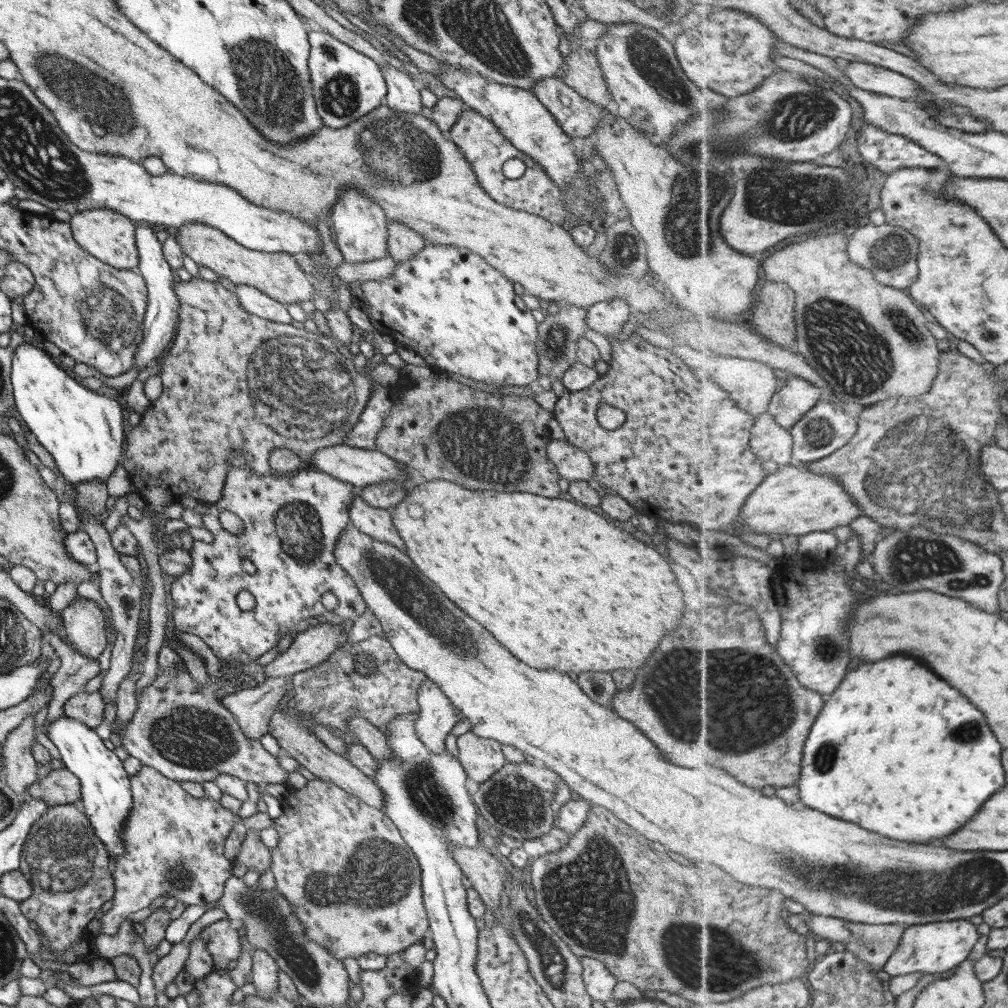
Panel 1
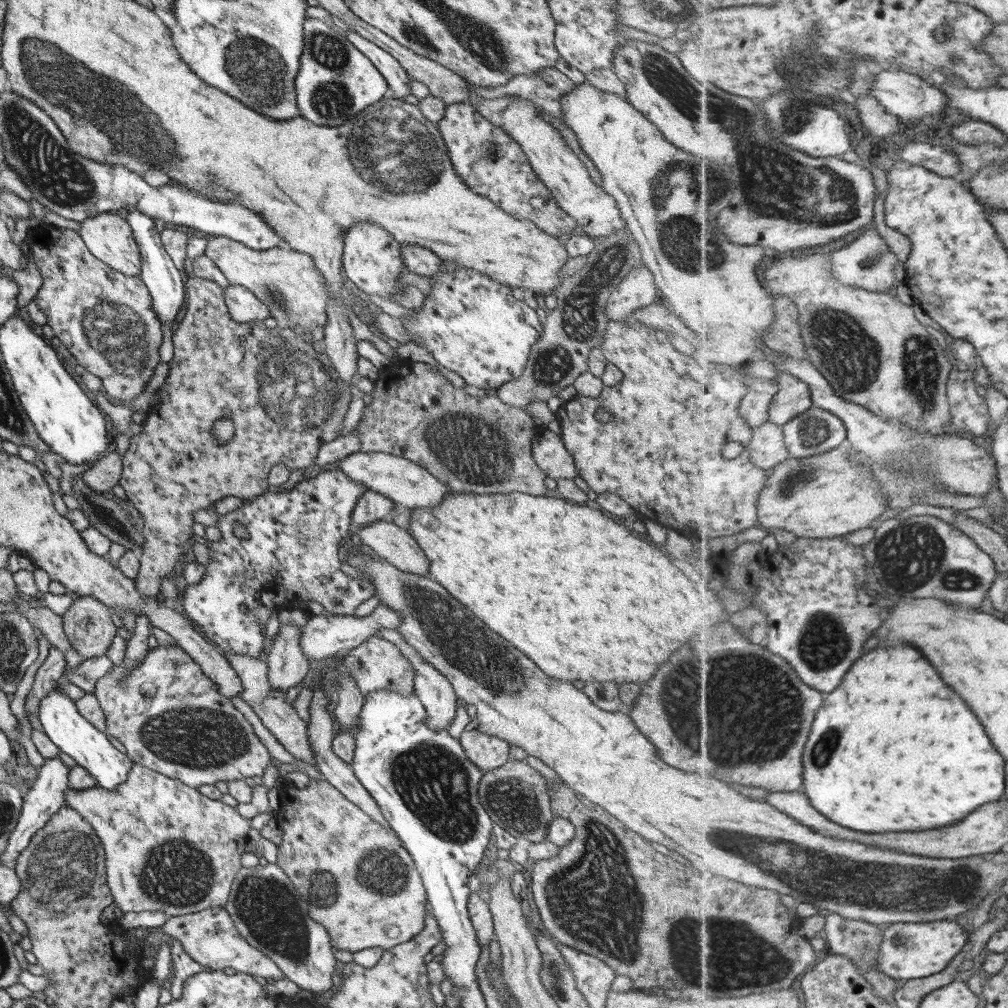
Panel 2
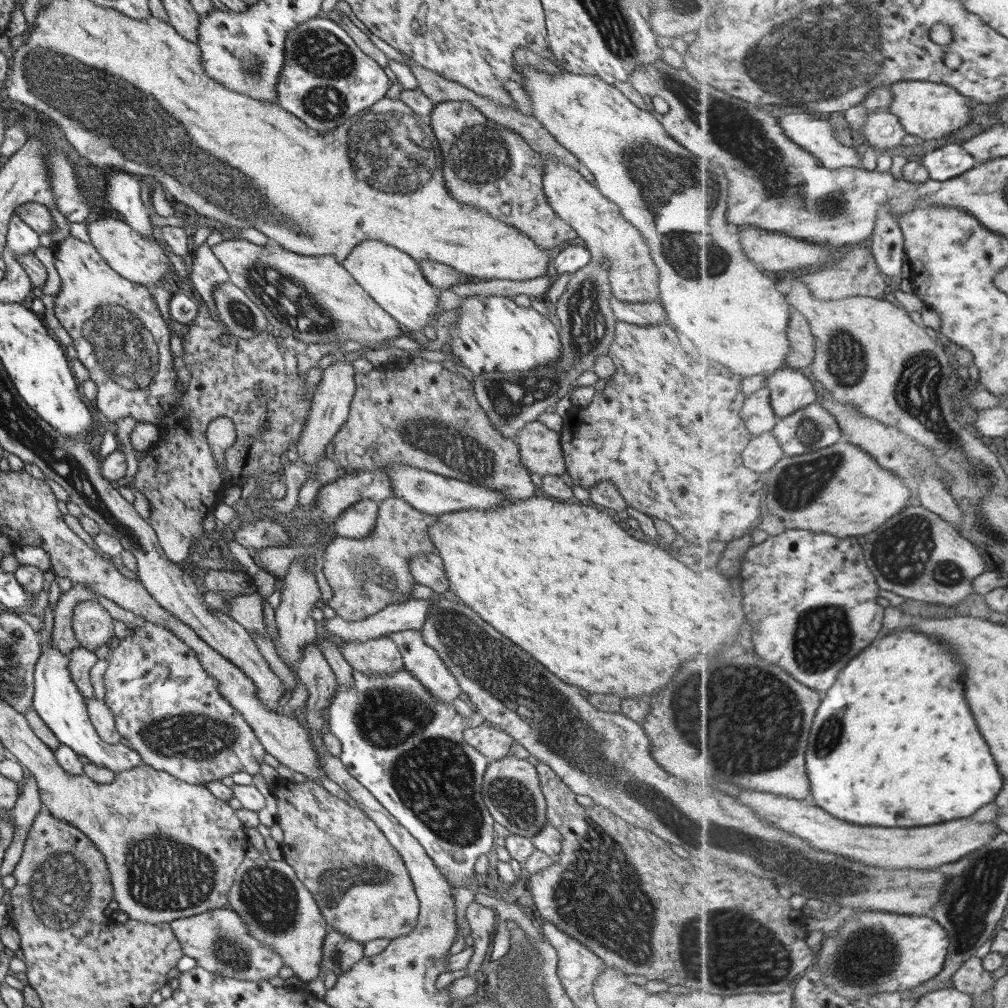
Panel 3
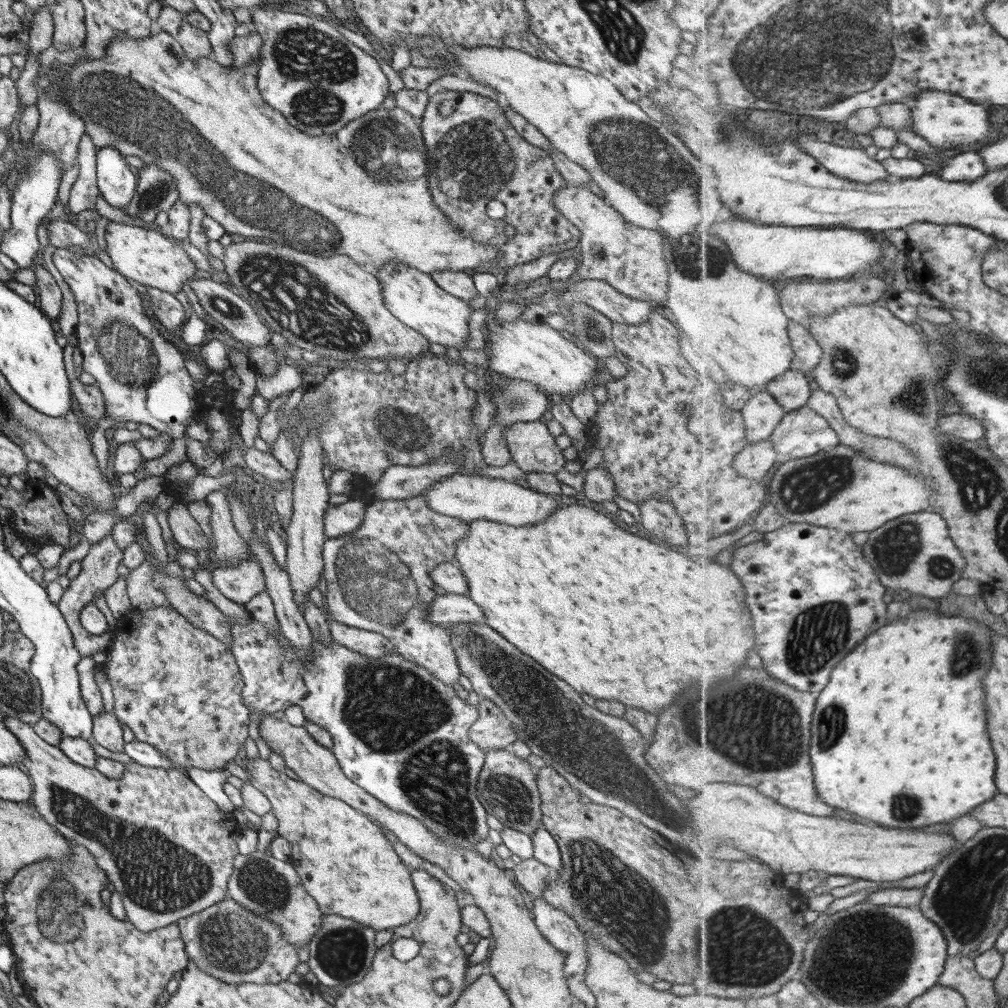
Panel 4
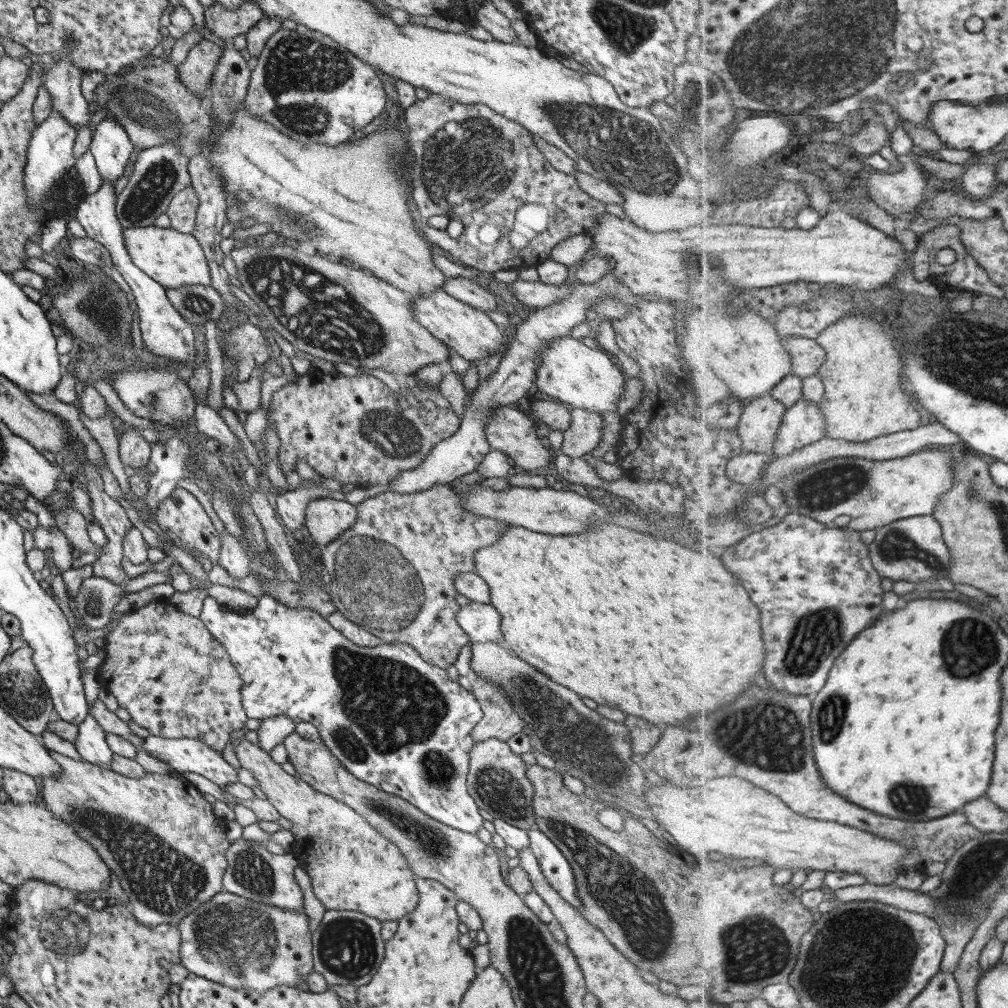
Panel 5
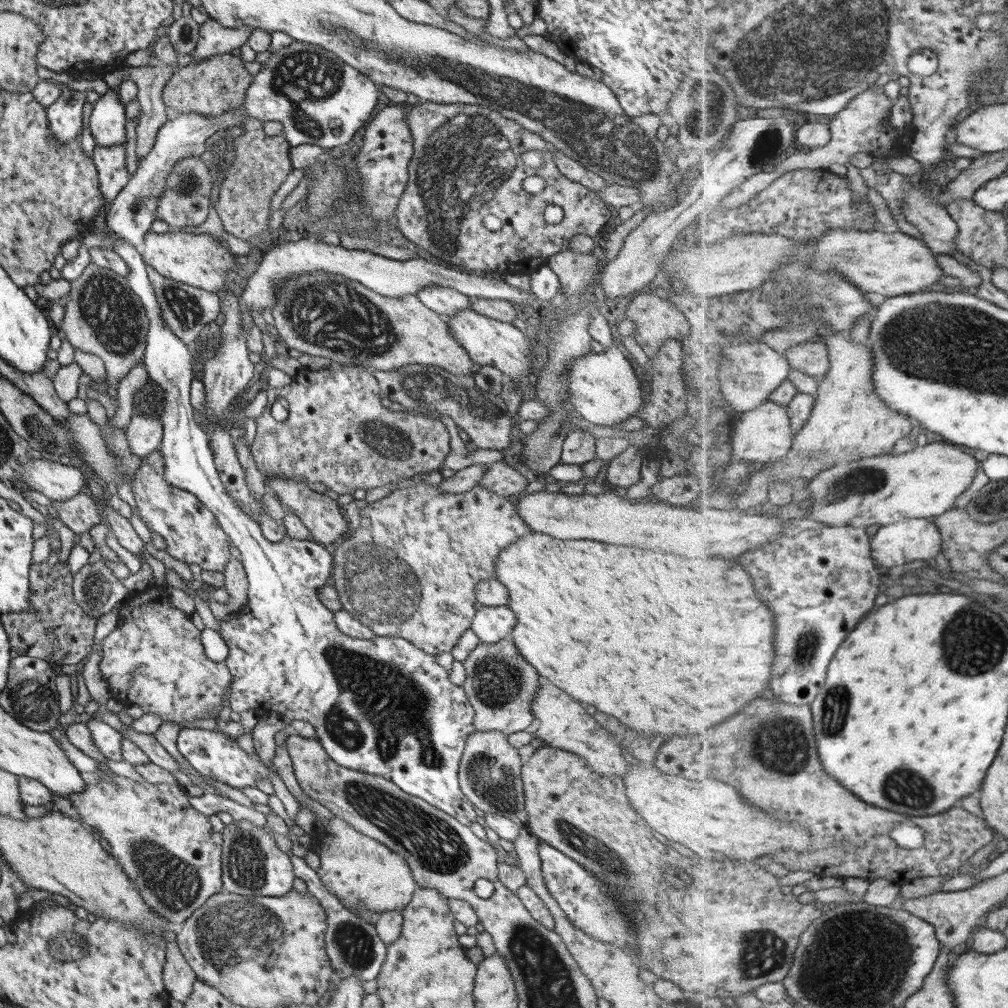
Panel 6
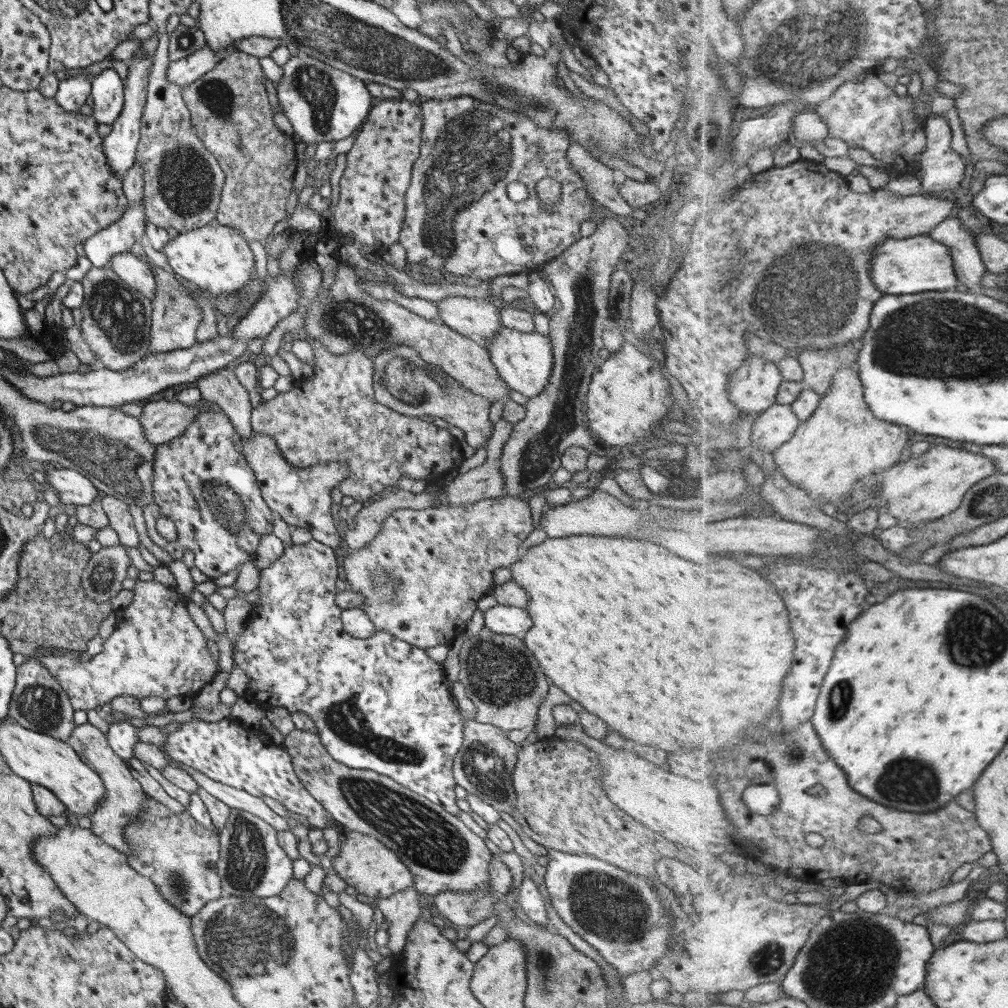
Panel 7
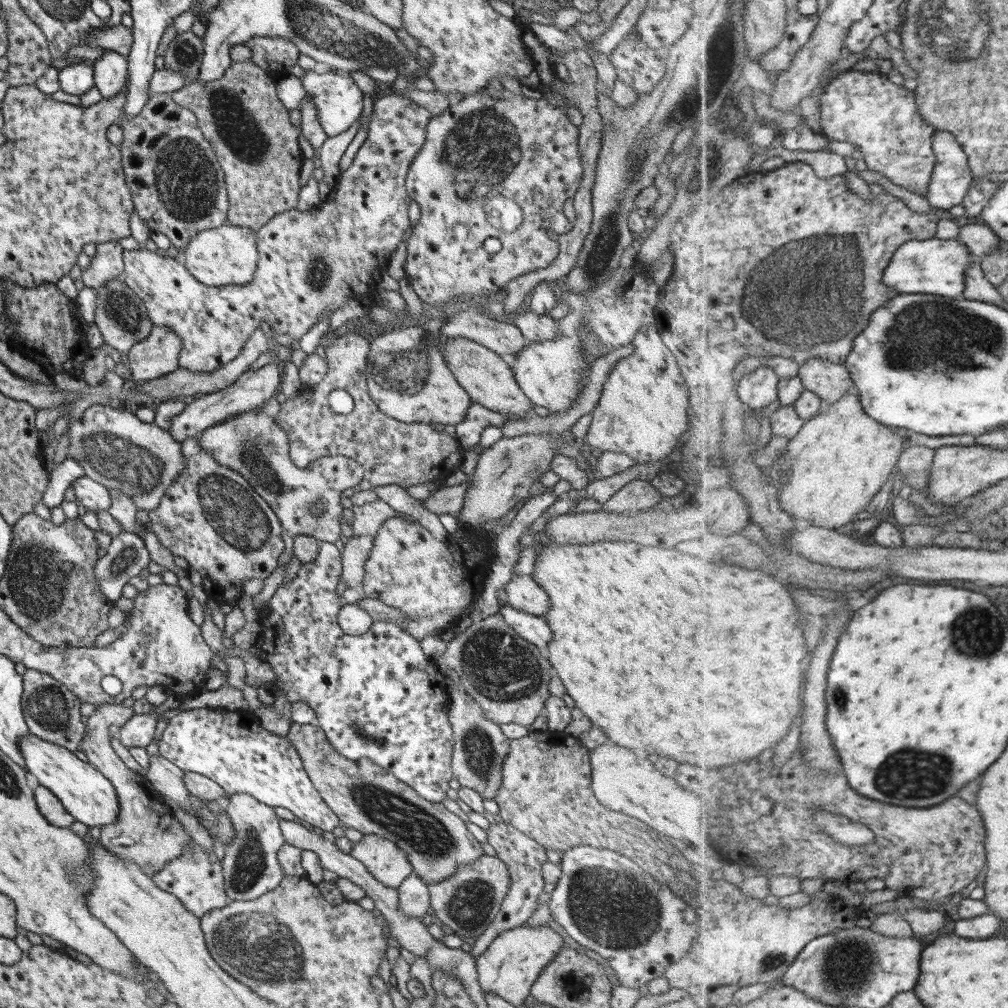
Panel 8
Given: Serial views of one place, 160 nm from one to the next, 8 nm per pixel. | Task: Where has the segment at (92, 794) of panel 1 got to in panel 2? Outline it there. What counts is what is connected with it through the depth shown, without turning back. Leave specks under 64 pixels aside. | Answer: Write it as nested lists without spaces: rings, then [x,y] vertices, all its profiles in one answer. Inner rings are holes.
[[[57,686],[53,687],[38,704],[38,719],[41,724],[42,731],[47,735],[47,738],[51,740],[53,744],[61,751],[70,756],[77,765],[83,770],[87,771],[93,779],[96,780],[96,786],[104,788],[107,791],[115,791],[125,779],[126,774],[132,765],[132,760],[124,753],[122,754],[119,750],[115,749],[107,738],[106,733],[99,732],[90,722],[87,722],[83,716],[77,712],[75,703],[69,699],[65,694],[61,693]]]

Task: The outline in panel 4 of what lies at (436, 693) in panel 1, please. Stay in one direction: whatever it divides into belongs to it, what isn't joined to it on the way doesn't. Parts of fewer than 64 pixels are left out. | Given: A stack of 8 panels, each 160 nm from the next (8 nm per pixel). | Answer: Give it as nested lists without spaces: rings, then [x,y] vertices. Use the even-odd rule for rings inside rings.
[[[415,495],[403,500],[377,499],[371,502],[369,506],[364,508],[363,520],[353,532],[338,537],[328,538],[322,544],[322,561],[324,564],[323,577],[326,582],[327,592],[327,614],[345,626],[352,626],[383,635],[387,640],[391,641],[395,652],[403,658],[410,660],[412,663],[417,663],[420,667],[426,668],[431,675],[437,680],[440,680],[444,685],[447,685],[448,687],[452,686],[453,683],[457,682],[457,677],[461,676],[461,674],[459,667],[457,666],[454,650],[450,645],[450,632],[445,625],[432,623],[424,616],[426,616],[427,605],[433,603],[433,599],[437,597],[437,594],[435,594],[436,584],[429,578],[429,571],[433,570],[438,564],[455,562],[454,548],[456,540],[463,538],[466,534],[468,534],[468,522],[463,521],[462,519],[453,518],[452,516],[440,515],[438,512],[432,511],[428,507],[427,501],[424,499],[423,495]]]

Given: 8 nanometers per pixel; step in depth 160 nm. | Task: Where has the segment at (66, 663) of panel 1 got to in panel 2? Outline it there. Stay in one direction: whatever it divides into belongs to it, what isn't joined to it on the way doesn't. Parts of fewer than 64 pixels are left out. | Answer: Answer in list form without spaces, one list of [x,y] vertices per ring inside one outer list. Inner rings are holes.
[[[105,655],[87,658],[72,670],[65,668],[60,682],[71,683],[85,693],[93,693],[97,679],[101,678],[111,667],[112,663]]]

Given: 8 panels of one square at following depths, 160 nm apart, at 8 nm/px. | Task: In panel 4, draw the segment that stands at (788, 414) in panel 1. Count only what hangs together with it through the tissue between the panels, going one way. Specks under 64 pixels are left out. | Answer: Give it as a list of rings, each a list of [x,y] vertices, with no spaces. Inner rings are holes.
[[[793,369],[771,381],[765,389],[783,405],[787,413],[807,405],[812,395],[805,373]]]

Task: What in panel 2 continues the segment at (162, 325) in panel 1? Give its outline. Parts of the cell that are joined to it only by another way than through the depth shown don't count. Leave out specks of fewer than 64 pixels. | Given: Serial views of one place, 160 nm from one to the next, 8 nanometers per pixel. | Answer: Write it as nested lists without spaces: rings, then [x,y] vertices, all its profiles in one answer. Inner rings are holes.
[[[131,209],[127,211],[125,220],[130,226],[140,254],[141,268],[138,276],[143,281],[151,297],[155,320],[157,320],[160,325],[168,324],[171,326],[173,322],[179,319],[179,308],[185,304],[183,297],[185,278],[182,273],[183,270],[179,270],[174,266],[166,250],[162,247],[160,233],[157,233],[150,216]]]

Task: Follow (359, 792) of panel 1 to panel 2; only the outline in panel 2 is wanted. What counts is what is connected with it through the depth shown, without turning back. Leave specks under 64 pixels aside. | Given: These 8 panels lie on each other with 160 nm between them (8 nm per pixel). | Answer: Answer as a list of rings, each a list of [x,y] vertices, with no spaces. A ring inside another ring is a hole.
[[[221,651],[228,660],[231,668],[237,673],[241,681],[242,691],[239,698],[244,700],[249,708],[258,716],[261,724],[273,734],[277,742],[283,746],[289,754],[314,766],[314,752],[311,752],[307,738],[306,724],[297,716],[292,705],[285,703],[285,692],[273,690],[267,680],[266,661],[258,657],[249,655],[235,654],[233,651]]]

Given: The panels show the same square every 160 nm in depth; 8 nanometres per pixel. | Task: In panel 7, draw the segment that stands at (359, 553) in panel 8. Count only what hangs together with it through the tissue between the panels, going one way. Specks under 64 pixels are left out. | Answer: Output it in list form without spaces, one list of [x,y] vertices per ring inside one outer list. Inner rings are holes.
[[[399,489],[395,492],[388,492],[370,505],[361,507],[355,516],[356,525],[353,526],[353,529],[345,529],[343,547],[355,551],[367,546],[375,538],[382,519],[395,509],[419,510],[427,508],[430,504],[431,499],[425,491],[411,493]]]

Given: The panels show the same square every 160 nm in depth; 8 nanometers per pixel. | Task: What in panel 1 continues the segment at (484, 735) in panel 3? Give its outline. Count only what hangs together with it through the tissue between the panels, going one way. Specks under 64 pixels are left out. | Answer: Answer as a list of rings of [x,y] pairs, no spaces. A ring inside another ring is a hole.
[[[470,730],[456,736],[457,760],[467,778],[483,783],[504,764],[501,743],[475,736]]]

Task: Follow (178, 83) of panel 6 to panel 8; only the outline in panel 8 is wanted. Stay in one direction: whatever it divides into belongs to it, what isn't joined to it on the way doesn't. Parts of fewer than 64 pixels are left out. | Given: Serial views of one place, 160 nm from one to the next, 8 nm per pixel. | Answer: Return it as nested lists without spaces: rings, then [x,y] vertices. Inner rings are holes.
[[[237,60],[231,61],[229,68],[221,75],[221,78],[217,80],[210,80],[199,84],[197,80],[190,85],[185,85],[177,91],[170,92],[169,95],[171,100],[174,100],[179,106],[187,108],[196,119],[196,123],[200,127],[202,137],[209,142],[218,165],[221,167],[222,173],[224,174],[224,182],[226,183],[226,193],[228,196],[228,209],[226,210],[226,219],[229,220],[231,225],[236,227],[247,227],[253,232],[256,232],[265,224],[272,216],[278,215],[279,213],[293,209],[297,204],[297,197],[300,191],[300,185],[297,181],[299,178],[299,168],[301,168],[301,162],[304,157],[301,154],[301,150],[297,145],[297,137],[300,135],[300,127],[295,127],[289,121],[289,114],[287,109],[280,103],[277,98],[276,90],[274,87],[275,80],[270,78],[262,68],[255,66],[250,60]]]

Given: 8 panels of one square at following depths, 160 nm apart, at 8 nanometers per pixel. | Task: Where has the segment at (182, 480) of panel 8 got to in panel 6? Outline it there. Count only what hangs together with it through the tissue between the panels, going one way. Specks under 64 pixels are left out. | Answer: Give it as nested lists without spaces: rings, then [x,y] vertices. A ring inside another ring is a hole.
[[[224,288],[220,290],[219,295],[225,294],[225,296],[220,296],[220,312],[223,314],[223,324],[219,327],[219,343],[217,343],[217,349],[213,351],[213,355],[207,359],[207,361],[202,364],[202,383],[205,392],[205,402],[203,402],[204,407],[201,412],[195,412],[197,417],[197,422],[205,431],[208,438],[209,449],[211,450],[211,455],[213,458],[213,465],[217,469],[218,477],[220,478],[221,484],[224,486],[225,492],[238,504],[238,507],[246,512],[250,516],[251,520],[254,520],[259,524],[260,522],[260,506],[256,501],[256,498],[250,493],[249,487],[245,482],[245,473],[239,465],[238,459],[236,458],[235,448],[231,443],[231,437],[229,437],[228,429],[225,427],[222,421],[222,416],[228,414],[227,406],[239,396],[239,392],[243,388],[247,387],[247,383],[251,380],[254,375],[254,365],[249,362],[249,352],[246,350],[245,337],[243,334],[243,325],[241,325],[241,311],[238,310],[238,298],[231,293],[230,290]],[[151,452],[149,456],[141,459],[139,469],[132,476],[131,488],[140,520],[148,526],[148,530],[152,530],[163,539],[165,543],[164,551],[171,558],[187,564],[197,564],[201,570],[222,572],[231,557],[228,553],[229,544],[232,543],[230,538],[222,531],[215,515],[206,506],[201,505],[196,496],[183,489],[171,486],[164,481],[163,458],[161,458],[159,452]]]

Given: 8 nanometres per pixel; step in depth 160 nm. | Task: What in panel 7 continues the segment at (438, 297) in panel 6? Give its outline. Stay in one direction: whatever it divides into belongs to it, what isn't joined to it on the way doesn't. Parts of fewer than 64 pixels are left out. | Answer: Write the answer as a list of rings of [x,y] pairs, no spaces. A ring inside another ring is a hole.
[[[450,295],[434,303],[445,326],[476,343],[491,339],[501,329],[500,305],[494,300]]]

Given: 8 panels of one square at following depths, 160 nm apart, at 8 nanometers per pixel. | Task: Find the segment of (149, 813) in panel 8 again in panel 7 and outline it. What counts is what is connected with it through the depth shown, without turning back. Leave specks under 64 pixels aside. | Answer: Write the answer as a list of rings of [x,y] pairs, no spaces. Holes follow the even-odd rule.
[[[90,723],[75,725],[71,734],[65,742],[77,754],[83,754],[88,765],[99,775],[105,787],[105,797],[99,806],[99,809],[89,815],[91,820],[90,832],[97,836],[104,844],[111,848],[122,852],[123,855],[129,855],[130,848],[127,848],[125,840],[123,840],[123,827],[127,827],[137,813],[143,809],[143,793],[139,782],[131,777],[126,761],[119,758],[111,747],[105,744],[106,738],[97,728]]]

